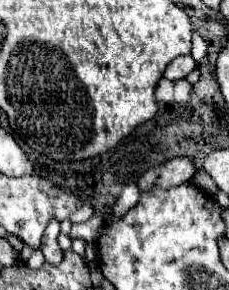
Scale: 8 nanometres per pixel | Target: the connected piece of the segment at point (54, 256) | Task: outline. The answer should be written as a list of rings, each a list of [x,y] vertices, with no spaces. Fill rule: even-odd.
[[[53,220],[53,222],[49,222],[49,226],[45,228],[45,234],[41,238],[41,252],[43,252],[45,260],[53,266],[57,262],[61,262],[61,258],[63,258],[63,250],[57,244],[57,236],[59,236],[59,222]]]

